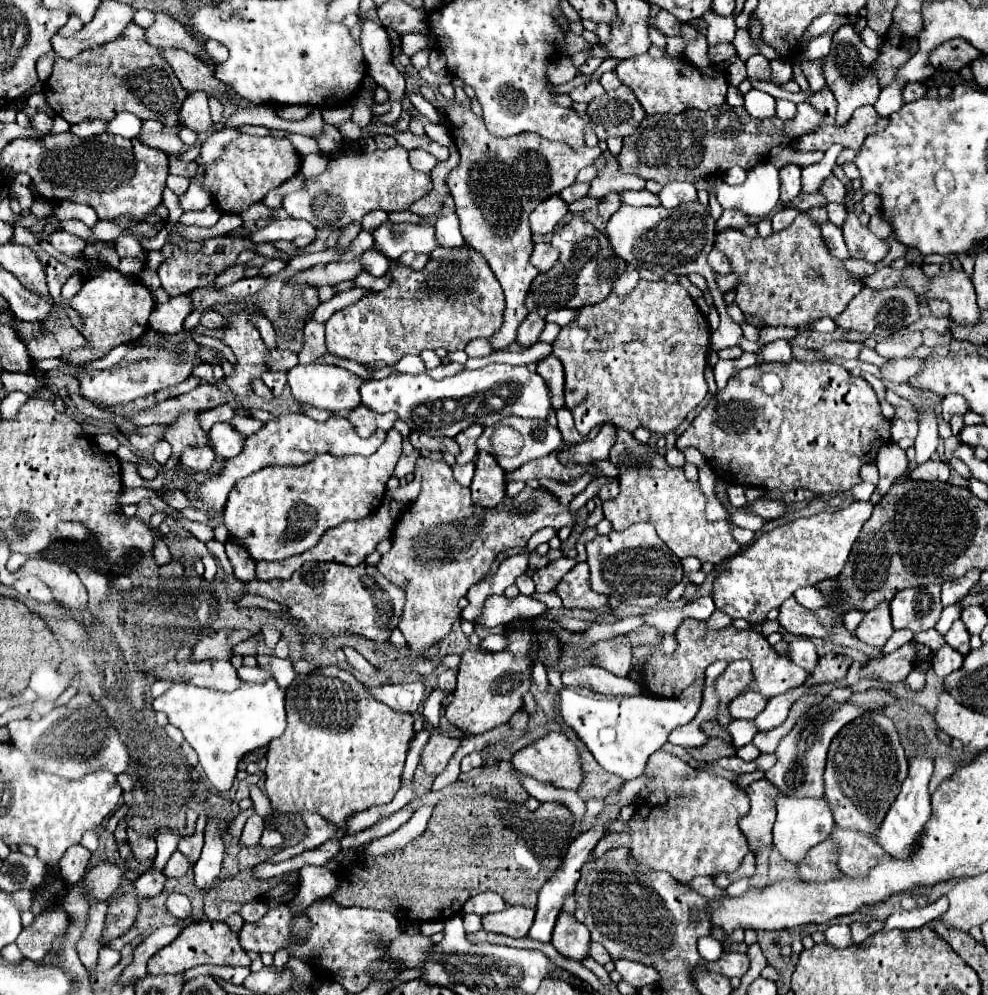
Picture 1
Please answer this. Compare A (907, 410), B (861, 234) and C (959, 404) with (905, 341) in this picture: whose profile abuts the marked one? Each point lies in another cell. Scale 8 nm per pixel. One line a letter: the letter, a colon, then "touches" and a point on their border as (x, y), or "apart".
A: apart
B: apart
C: apart

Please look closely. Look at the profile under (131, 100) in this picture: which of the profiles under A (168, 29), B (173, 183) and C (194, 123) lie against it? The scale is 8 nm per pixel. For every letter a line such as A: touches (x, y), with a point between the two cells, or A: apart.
A: touches (148, 42)
B: apart
C: touches (180, 109)

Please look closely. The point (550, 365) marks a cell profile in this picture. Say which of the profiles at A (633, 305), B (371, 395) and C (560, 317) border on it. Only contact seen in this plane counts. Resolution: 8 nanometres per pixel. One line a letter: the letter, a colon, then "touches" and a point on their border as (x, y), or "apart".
A: touches (563, 374)
B: touches (547, 387)
C: apart

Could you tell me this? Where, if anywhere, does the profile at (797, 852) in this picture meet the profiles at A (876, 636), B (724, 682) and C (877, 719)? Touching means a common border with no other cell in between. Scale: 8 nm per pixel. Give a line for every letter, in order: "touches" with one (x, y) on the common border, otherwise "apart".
A: apart
B: apart
C: touches (831, 810)

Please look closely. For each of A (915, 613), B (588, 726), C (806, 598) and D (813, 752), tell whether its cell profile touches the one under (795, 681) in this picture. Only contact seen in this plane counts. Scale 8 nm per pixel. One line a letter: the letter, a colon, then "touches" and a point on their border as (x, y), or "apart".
A: apart
B: touches (678, 696)
C: apart
D: apart

